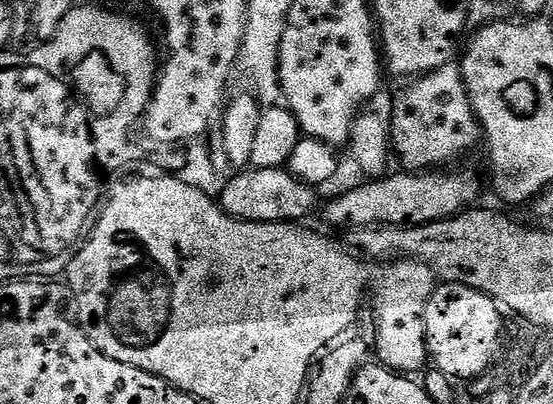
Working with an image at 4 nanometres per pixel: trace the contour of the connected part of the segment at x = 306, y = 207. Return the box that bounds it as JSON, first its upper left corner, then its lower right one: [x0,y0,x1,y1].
[218,168,317,224]

